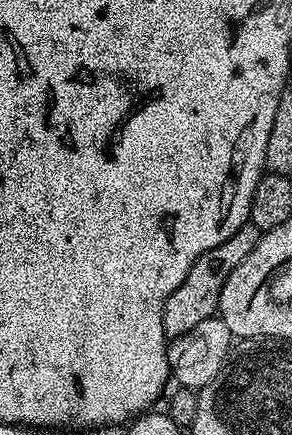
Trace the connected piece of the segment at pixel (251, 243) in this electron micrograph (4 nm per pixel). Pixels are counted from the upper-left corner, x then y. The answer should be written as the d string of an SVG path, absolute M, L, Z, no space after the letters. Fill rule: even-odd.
M247 221L243 227L236 229L236 233L232 233L232 237L228 237L228 241L220 241L216 249L208 249L208 253L201 255L196 265L188 269L188 277L184 277L180 289L176 289L176 293L172 293L172 297L168 297L164 305L162 324L171 340L178 339L182 334L188 334L200 321L216 315L224 281L228 281L228 277L232 277L232 269L236 269L236 265L240 265L240 261L244 261L244 257L248 257L252 249L256 249L263 234L264 232L258 226Z

